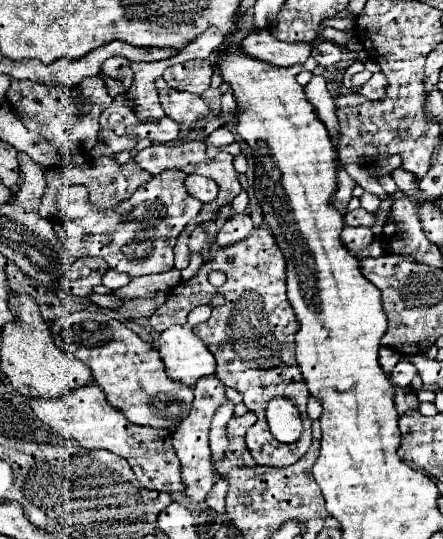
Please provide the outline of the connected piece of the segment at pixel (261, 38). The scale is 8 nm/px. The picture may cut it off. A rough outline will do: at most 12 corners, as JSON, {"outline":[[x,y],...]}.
{"outline":[[267,29],[239,45],[247,55],[279,67],[305,63],[309,43],[283,43]]}

